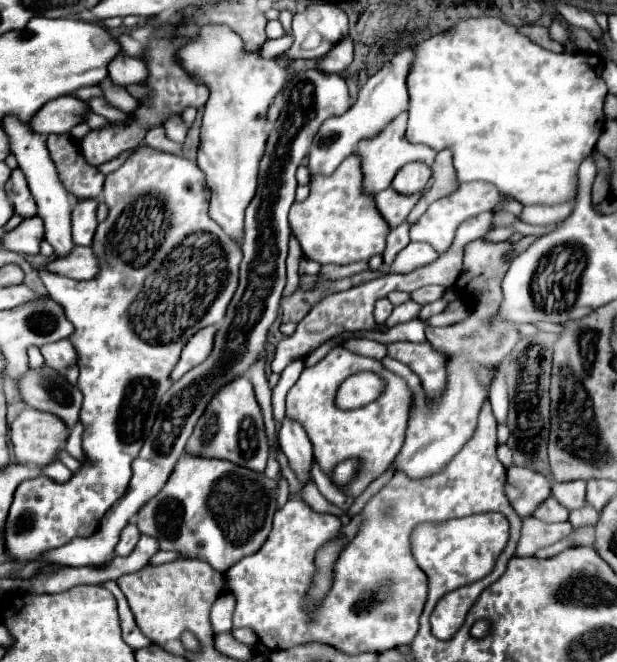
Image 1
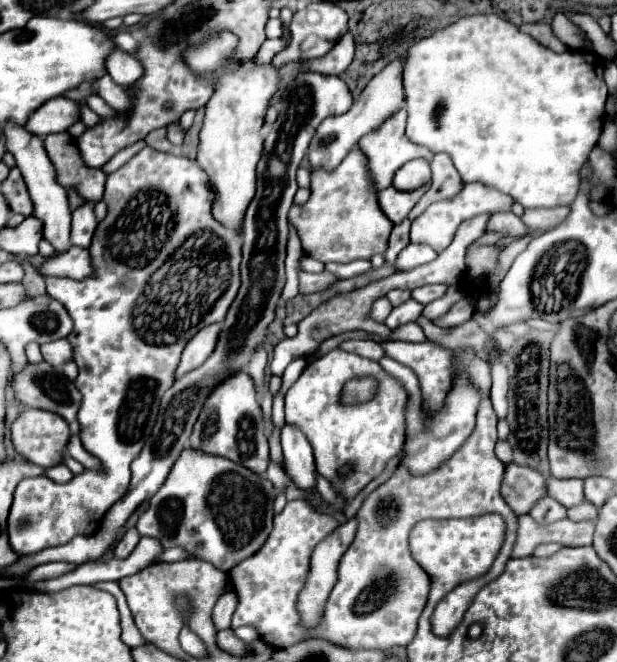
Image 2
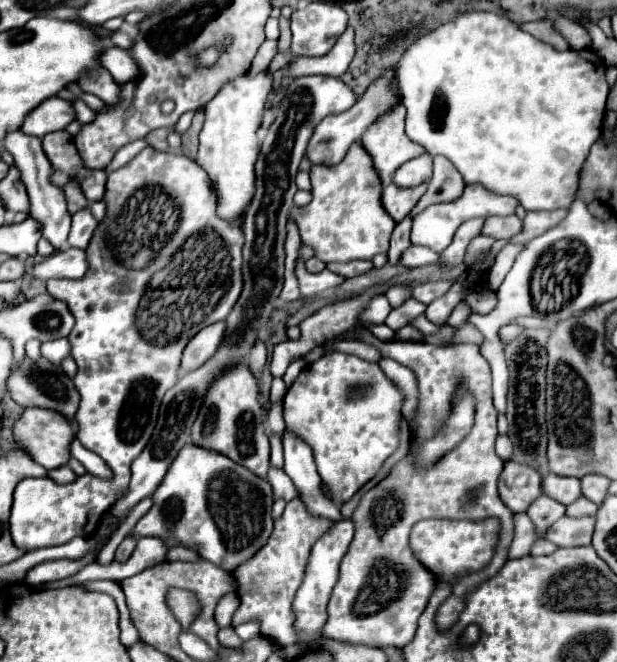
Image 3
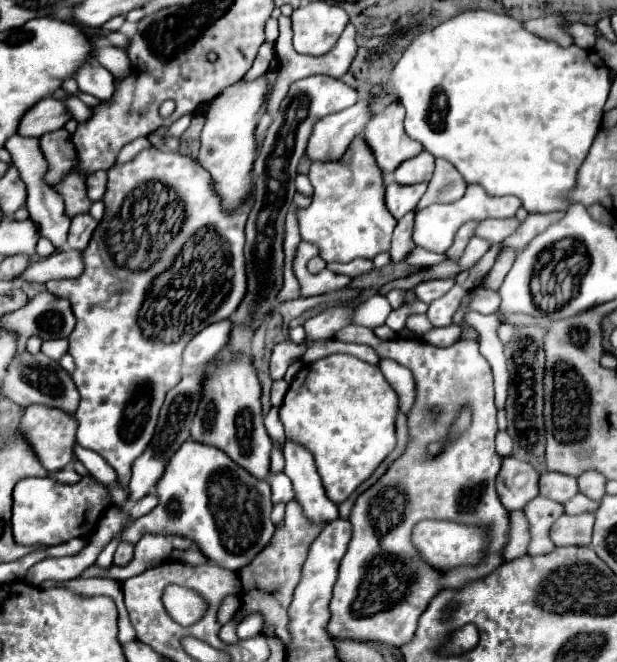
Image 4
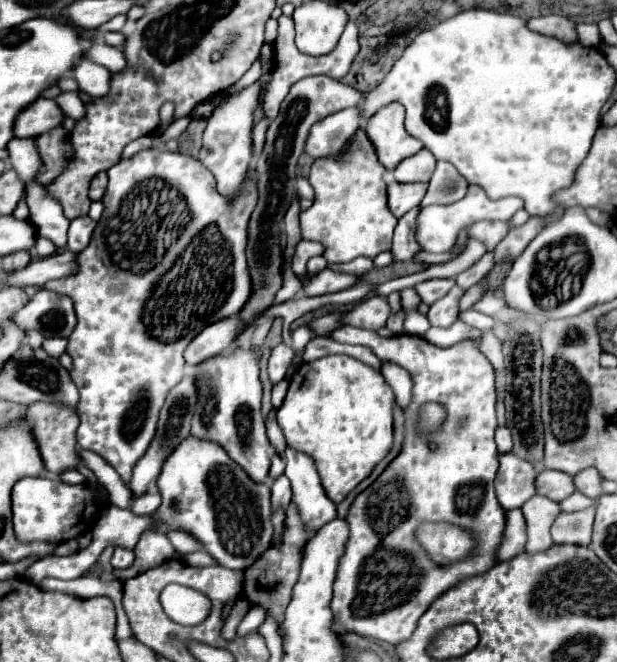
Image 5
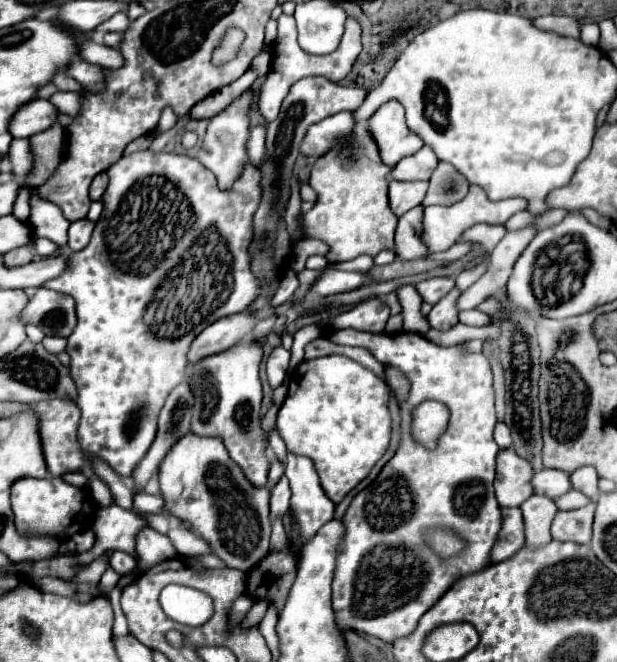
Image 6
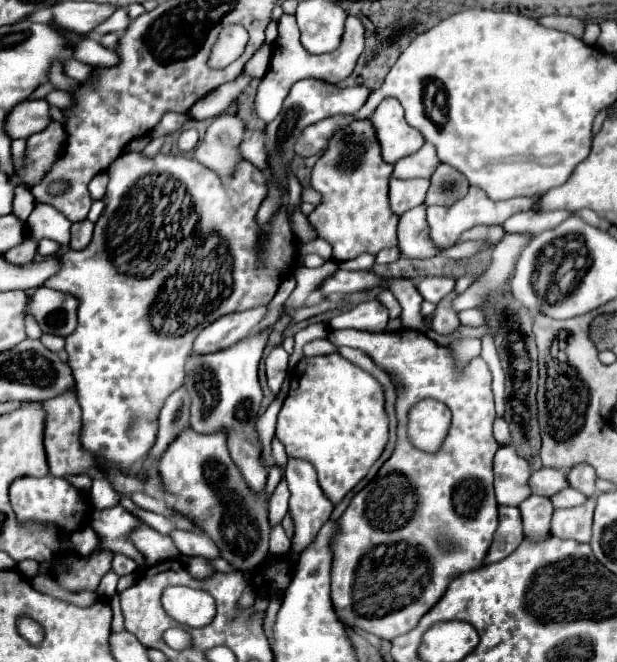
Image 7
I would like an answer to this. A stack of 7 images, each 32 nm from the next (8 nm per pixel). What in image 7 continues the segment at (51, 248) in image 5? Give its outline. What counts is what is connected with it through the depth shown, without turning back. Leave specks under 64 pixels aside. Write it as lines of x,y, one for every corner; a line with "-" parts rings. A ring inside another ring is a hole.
39,240
37,252
40,256
54,256
60,250
60,244
54,240

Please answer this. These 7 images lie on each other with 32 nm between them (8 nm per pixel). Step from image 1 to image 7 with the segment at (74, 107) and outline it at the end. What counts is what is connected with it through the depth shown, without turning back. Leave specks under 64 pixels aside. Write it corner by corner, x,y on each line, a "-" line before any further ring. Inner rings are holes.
26,100
10,112
6,132
10,138
30,138
36,132
42,132
50,122
50,104
46,100

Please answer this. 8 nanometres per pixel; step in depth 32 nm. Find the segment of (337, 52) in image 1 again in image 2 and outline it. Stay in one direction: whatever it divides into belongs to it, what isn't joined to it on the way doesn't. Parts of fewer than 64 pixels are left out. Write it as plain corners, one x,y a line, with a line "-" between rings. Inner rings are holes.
348,32
334,44
334,48
326,56
304,62
304,70
320,72
320,74
336,74
338,76
350,66
352,58
354,58
354,38

